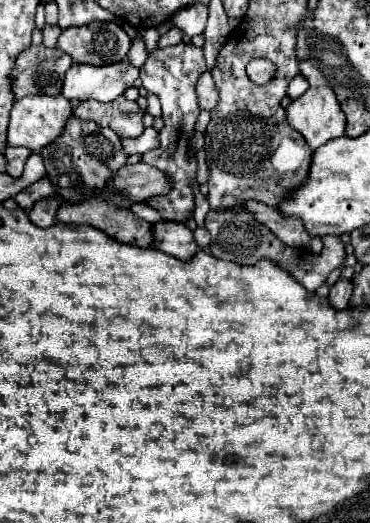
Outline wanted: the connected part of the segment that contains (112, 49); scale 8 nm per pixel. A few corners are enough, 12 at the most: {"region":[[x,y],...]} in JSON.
{"region":[[119,24],[63,30],[57,48],[73,62],[123,60],[131,40]]}

